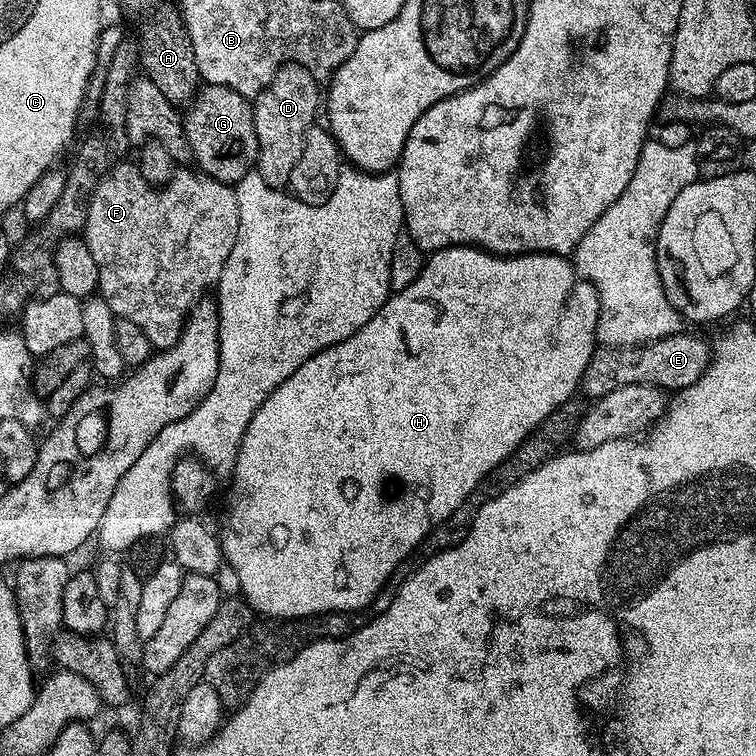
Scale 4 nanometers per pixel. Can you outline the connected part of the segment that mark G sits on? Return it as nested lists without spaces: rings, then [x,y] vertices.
[[[205,83],[191,101],[188,113],[184,112],[184,138],[187,151],[197,160],[199,171],[222,182],[235,186],[256,168],[258,138],[254,130],[253,105],[249,97],[238,94],[226,86]]]

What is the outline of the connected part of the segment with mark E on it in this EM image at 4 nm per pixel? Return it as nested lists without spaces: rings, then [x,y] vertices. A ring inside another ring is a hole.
[[[684,335],[664,336],[648,344],[633,344],[631,348],[597,347],[590,358],[590,366],[586,366],[586,374],[582,378],[579,391],[585,392],[585,397],[599,398],[610,394],[610,390],[635,384],[649,384],[651,388],[661,390],[679,390],[694,386],[694,382],[702,378],[712,362],[712,349],[709,341],[704,341],[702,337]]]

